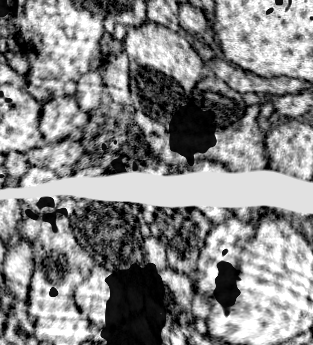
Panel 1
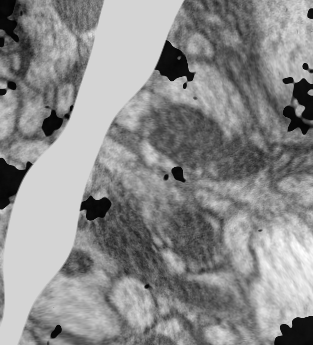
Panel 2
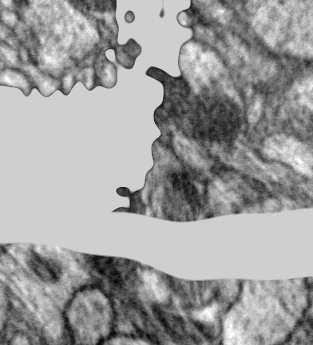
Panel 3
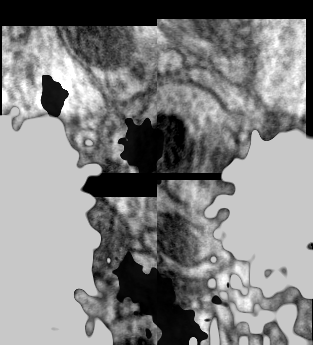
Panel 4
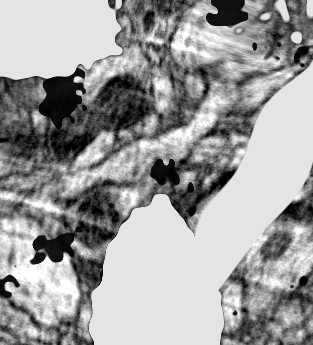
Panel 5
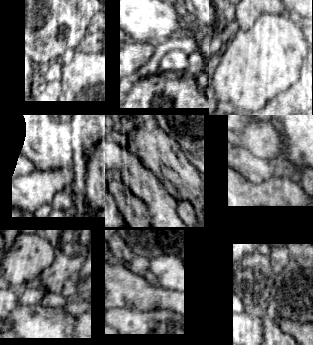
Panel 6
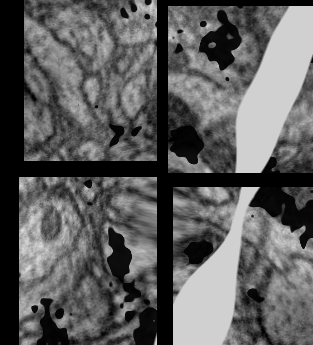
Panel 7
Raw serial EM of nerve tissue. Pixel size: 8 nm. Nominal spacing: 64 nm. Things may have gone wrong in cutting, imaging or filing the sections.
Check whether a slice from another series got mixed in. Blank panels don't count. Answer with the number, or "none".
none

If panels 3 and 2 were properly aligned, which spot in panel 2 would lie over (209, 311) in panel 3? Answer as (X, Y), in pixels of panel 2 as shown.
(225, 277)

